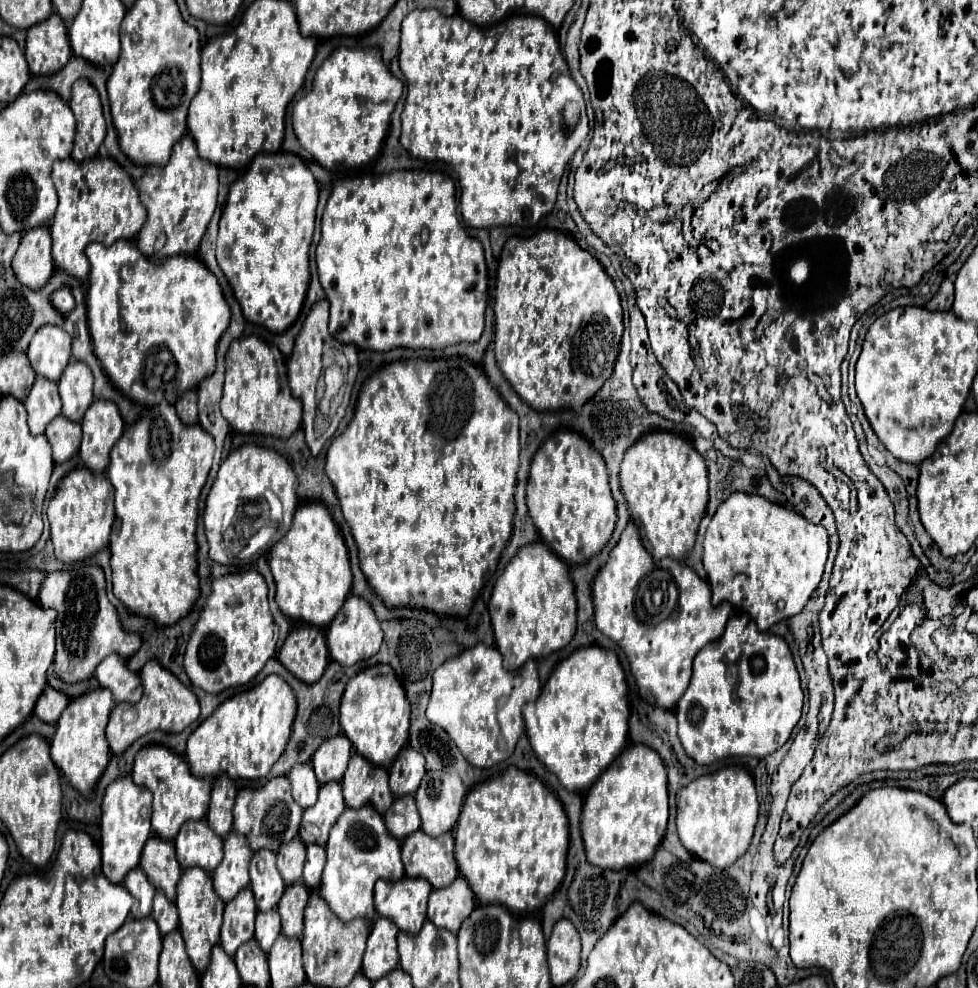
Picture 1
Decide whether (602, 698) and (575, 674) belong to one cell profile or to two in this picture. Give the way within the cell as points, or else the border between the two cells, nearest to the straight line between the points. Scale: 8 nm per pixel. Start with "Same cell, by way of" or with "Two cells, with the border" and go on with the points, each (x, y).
Same cell, by way of (594, 682)

